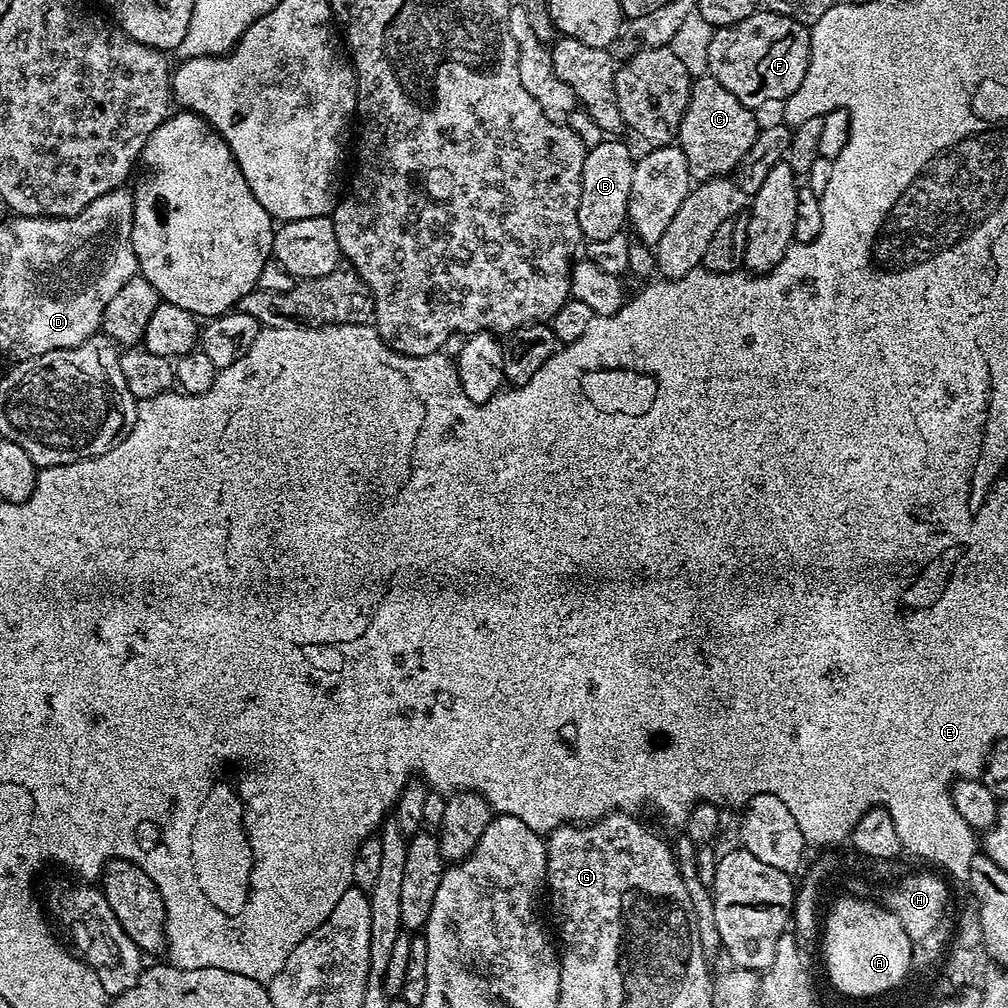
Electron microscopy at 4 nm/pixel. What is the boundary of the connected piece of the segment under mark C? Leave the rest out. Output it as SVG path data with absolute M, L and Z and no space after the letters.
M707 74L693 79L690 102L680 123L678 147L686 154L688 169L693 181L719 180L735 173L746 150L754 146L758 123L757 113L746 107L726 86Z

